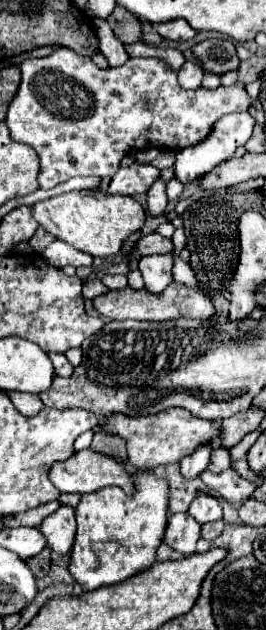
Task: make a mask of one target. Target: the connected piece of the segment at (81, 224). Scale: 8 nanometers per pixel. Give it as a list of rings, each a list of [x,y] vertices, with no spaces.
[[[70,191],[32,205],[38,225],[56,239],[94,257],[110,257],[120,253],[124,241],[142,229],[146,213],[134,197],[104,195],[100,191]]]

